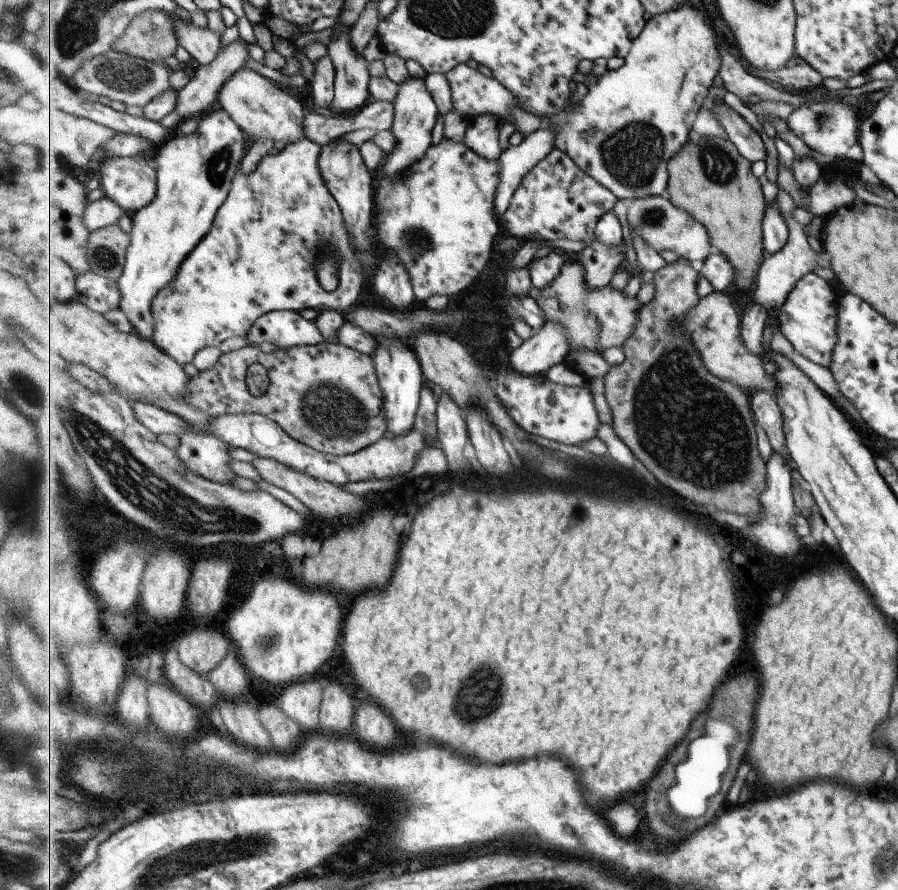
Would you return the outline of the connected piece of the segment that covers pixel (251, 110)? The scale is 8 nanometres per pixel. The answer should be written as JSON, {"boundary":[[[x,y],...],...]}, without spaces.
{"boundary":[[[243,68],[223,84],[219,92],[220,106],[225,108],[235,120],[239,120],[239,128],[243,128],[254,139],[267,138],[273,142],[285,142],[285,146],[298,143],[305,138],[306,112],[288,88],[262,76],[250,68]]]}

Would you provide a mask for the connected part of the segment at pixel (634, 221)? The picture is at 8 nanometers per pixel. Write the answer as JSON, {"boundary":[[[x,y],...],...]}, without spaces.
{"boundary":[[[650,196],[632,200],[628,203],[627,213],[628,224],[633,226],[633,230],[657,252],[671,250],[681,258],[691,260],[695,270],[703,268],[704,260],[714,251],[711,244],[711,236],[707,226],[701,224],[686,210],[674,205],[670,198],[663,196]]]}

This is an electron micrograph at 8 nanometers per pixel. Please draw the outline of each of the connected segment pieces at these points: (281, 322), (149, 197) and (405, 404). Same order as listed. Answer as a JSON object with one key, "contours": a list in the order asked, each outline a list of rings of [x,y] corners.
{"contours":[[[[291,310],[271,311],[261,316],[250,330],[247,344],[260,346],[264,342],[279,348],[327,343],[316,322],[311,322],[301,312]]],[[[117,156],[117,158],[101,158],[98,164],[100,186],[106,196],[115,200],[123,210],[133,215],[154,202],[158,194],[158,171],[153,162],[147,162],[145,158],[139,156]]],[[[373,336],[377,342],[377,350],[373,354],[376,368],[378,369],[379,380],[382,382],[383,412],[387,416],[387,436],[403,436],[407,432],[413,430],[415,426],[417,408],[419,408],[419,400],[422,400],[421,388],[423,388],[423,366],[419,364],[417,356],[395,344],[397,338],[391,336]]]]}

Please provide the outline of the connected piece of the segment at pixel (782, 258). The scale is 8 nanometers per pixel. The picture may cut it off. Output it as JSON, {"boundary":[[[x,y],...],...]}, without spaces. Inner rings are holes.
{"boundary":[[[779,190],[779,194],[775,199],[777,200],[777,204],[779,204],[779,208],[781,208],[781,212],[783,212],[783,218],[785,218],[787,224],[789,224],[790,237],[787,244],[785,244],[781,250],[777,251],[774,255],[766,257],[756,276],[754,286],[757,286],[757,288],[755,288],[748,297],[750,297],[750,300],[755,300],[757,304],[761,304],[763,308],[767,308],[770,314],[778,315],[781,308],[785,306],[785,302],[787,302],[791,290],[795,288],[795,284],[797,284],[801,278],[807,276],[807,273],[812,273],[812,271],[816,269],[815,266],[827,266],[827,258],[821,258],[821,256],[817,254],[817,251],[812,250],[809,244],[807,244],[805,225],[801,224],[801,222],[793,216],[795,208],[798,207],[797,204],[795,204],[795,200],[793,200],[793,196],[791,196],[787,190]]]}

